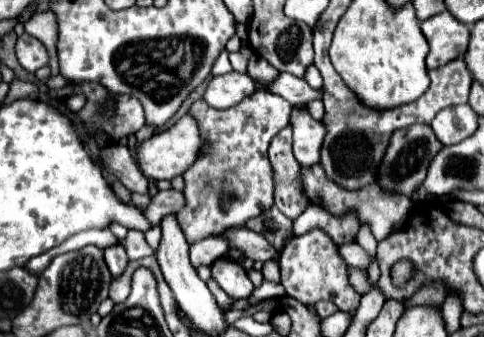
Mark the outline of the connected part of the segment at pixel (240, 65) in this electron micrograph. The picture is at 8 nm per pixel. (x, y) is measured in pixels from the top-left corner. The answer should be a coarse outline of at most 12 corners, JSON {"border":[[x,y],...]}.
{"border":[[248,42],[242,50],[230,54],[230,64],[238,72],[246,72],[252,50]]}

